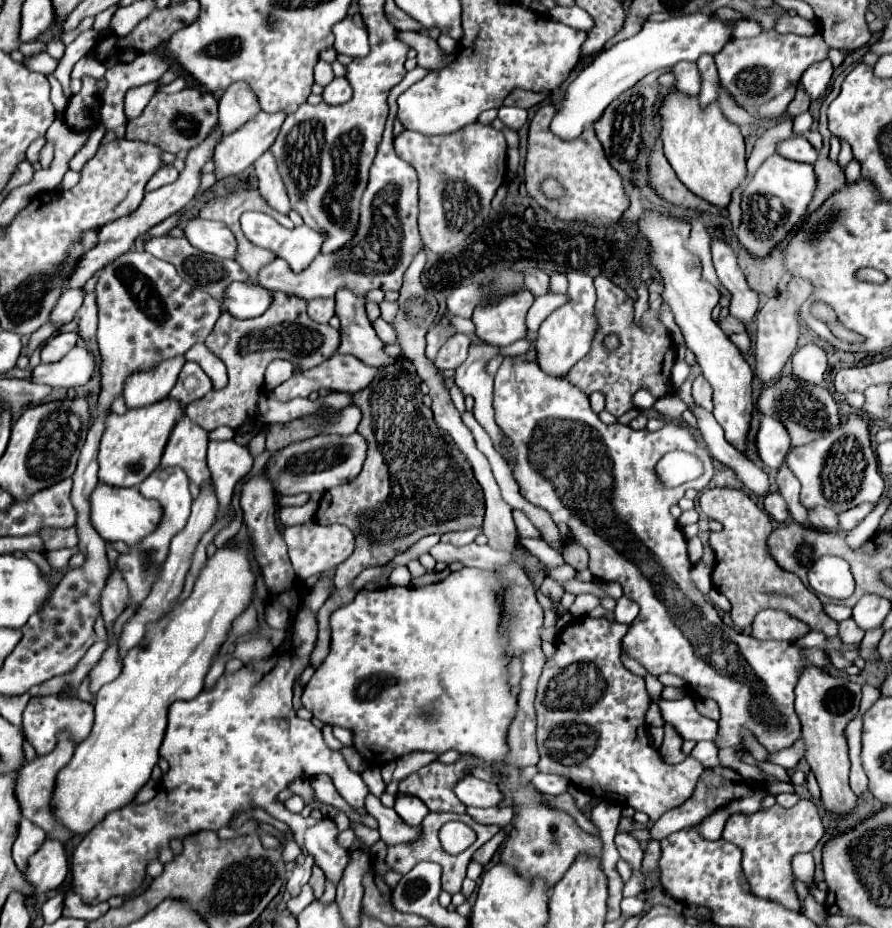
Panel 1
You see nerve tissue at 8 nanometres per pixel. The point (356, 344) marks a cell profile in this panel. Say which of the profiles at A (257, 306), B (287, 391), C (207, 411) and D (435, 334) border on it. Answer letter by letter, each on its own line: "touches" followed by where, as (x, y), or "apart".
A: apart
B: touches (356, 358)
C: touches (339, 340)
D: apart

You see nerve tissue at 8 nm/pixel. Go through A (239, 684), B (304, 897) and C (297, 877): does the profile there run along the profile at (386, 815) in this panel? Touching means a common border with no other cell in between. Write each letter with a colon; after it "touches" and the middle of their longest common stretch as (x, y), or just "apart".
A: touches (365, 800)
B: apart
C: apart

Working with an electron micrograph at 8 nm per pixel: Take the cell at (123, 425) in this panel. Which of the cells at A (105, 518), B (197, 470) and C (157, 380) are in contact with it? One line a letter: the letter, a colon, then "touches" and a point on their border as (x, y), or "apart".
A: touches (117, 486)
B: touches (168, 438)
C: touches (148, 405)

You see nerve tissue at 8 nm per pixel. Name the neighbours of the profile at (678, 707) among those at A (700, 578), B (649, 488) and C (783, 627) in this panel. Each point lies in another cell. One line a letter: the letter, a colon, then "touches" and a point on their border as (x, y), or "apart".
A: apart
B: touches (717, 731)
C: apart

